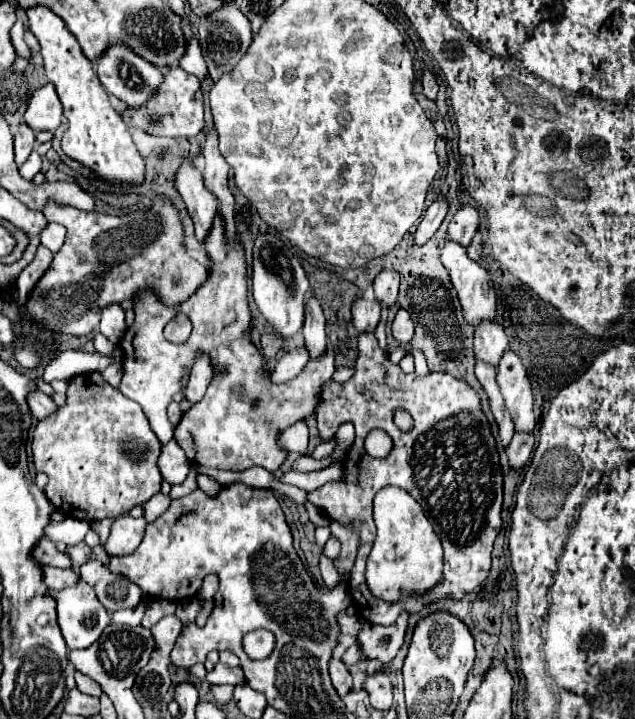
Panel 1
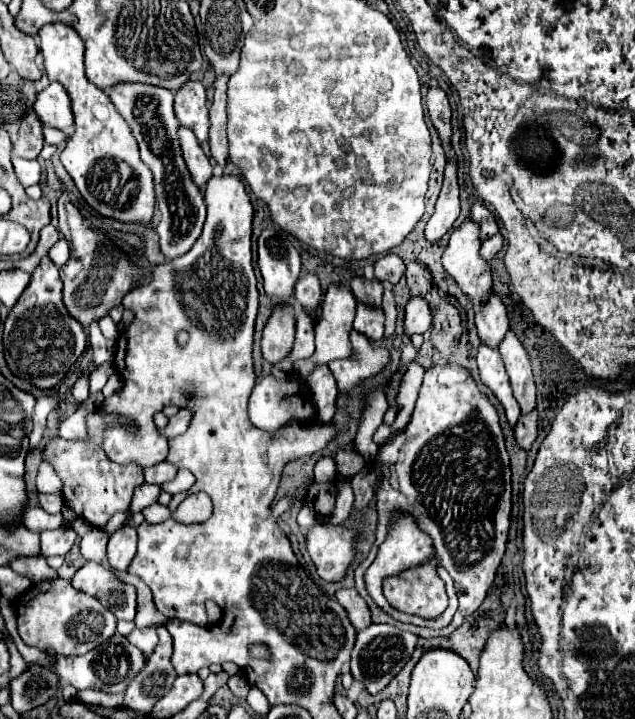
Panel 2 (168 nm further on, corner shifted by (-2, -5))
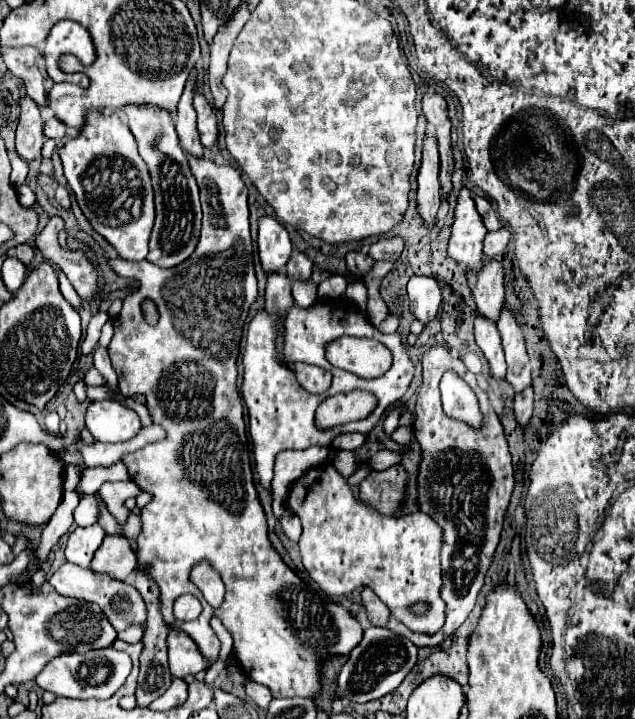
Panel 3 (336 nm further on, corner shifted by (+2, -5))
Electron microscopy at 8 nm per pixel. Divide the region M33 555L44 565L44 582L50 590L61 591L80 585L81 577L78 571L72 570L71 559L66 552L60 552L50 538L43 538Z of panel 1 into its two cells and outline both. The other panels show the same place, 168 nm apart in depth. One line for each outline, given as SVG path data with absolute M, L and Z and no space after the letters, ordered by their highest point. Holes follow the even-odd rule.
M43 538L40 545L33 552L34 558L44 566L51 566L54 569L72 569L72 561L66 552L57 549L56 542L50 538Z
M44 566L44 582L50 590L61 591L64 588L80 585L81 577L78 571L72 569L54 569Z

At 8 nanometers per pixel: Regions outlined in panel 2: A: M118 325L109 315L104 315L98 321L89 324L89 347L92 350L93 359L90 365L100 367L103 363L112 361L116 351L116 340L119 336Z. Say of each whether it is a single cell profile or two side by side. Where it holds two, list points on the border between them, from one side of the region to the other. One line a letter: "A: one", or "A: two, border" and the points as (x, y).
A: two, border (97, 321), (100, 331), (107, 338), (115, 340)

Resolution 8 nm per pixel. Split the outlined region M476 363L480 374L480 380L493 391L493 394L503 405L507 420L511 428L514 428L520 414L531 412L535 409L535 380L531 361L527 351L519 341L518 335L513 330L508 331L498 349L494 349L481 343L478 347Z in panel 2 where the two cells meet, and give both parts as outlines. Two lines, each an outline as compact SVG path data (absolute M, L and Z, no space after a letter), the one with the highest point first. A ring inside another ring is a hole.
M513 330L508 331L499 343L498 351L509 375L515 399L519 402L521 412L535 409L535 380L531 361L527 351Z
M482 342L478 347L476 363L479 367L480 380L493 391L495 397L503 405L510 427L514 428L519 415L523 412L514 397L501 354L498 349L491 348Z

